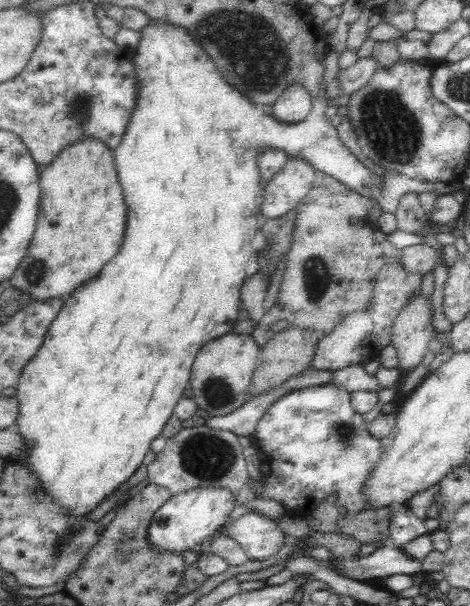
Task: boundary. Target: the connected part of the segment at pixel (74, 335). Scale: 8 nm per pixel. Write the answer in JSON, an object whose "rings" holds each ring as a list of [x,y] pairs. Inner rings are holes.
{"rings":[[[148,21],[140,31],[140,39],[133,49],[133,77],[135,82],[134,112],[125,125],[125,132],[119,146],[113,151],[114,164],[118,182],[122,186],[123,201],[126,207],[126,234],[120,252],[102,268],[102,274],[94,282],[82,284],[76,292],[63,302],[62,308],[48,328],[46,336],[36,356],[22,368],[22,376],[18,382],[16,398],[20,401],[20,416],[16,425],[24,439],[28,441],[26,454],[16,458],[20,463],[28,465],[38,478],[40,485],[46,493],[52,495],[56,501],[64,505],[72,515],[92,511],[98,503],[108,494],[112,493],[118,485],[130,478],[132,473],[141,464],[149,445],[156,436],[161,434],[166,421],[173,414],[178,398],[182,396],[184,386],[190,380],[190,373],[194,356],[198,348],[204,344],[232,332],[239,310],[242,308],[240,288],[247,280],[246,265],[250,258],[256,256],[252,248],[252,240],[258,232],[261,217],[258,212],[256,198],[262,195],[263,182],[258,169],[259,155],[267,149],[284,151],[290,159],[302,159],[306,164],[312,165],[317,173],[322,173],[344,185],[348,191],[362,195],[372,200],[380,200],[385,194],[385,181],[377,173],[377,169],[369,163],[362,163],[340,141],[337,128],[332,126],[330,118],[326,116],[325,86],[322,86],[320,96],[312,102],[310,115],[303,122],[286,125],[266,115],[262,107],[252,102],[244,93],[240,92],[224,78],[218,70],[214,59],[206,52],[194,38],[194,35],[184,27],[158,21]]]}

